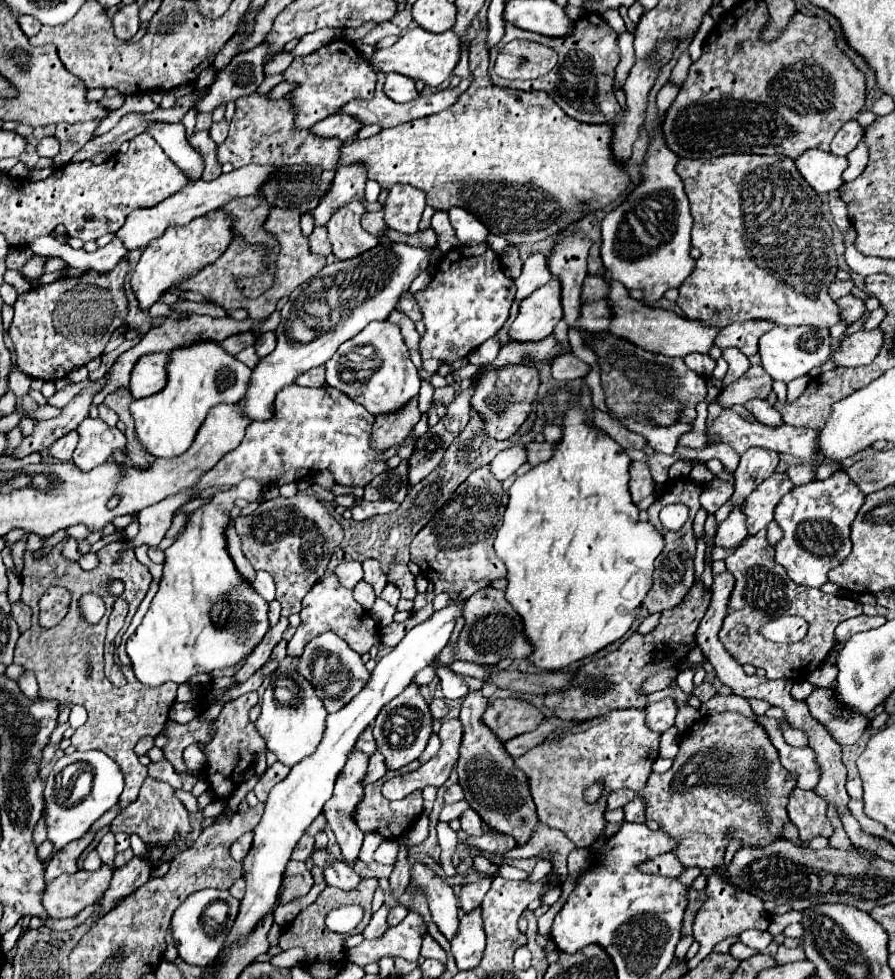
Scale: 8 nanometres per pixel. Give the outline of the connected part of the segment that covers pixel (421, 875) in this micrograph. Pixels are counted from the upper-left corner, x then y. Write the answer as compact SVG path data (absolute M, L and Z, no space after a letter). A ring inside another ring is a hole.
M415 863L411 871L415 875L415 883L425 889L433 923L447 937L447 941L451 941L455 933L459 931L459 905L457 905L453 889L445 885L443 879L439 879L423 863Z

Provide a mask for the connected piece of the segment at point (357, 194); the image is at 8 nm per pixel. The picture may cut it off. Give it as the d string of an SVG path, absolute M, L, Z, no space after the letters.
M363 165L341 167L335 175L335 181L333 181L327 197L323 197L319 207L313 211L315 227L327 225L327 221L331 219L331 213L335 213L335 209L341 209L343 205L357 201L357 199L361 201L363 191L365 191L365 181L367 181L367 173L365 173Z

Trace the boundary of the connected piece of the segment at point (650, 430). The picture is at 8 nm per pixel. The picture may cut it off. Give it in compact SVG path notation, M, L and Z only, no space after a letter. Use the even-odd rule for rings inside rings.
M632 419L623 420L622 423L630 431L644 436L655 451L667 455L675 453L679 435L683 435L685 431L690 431L687 430L689 429L687 423L677 423L673 427L651 427L651 425L643 425Z

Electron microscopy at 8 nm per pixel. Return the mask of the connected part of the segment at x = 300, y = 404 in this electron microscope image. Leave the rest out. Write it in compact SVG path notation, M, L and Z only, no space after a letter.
M287 385L275 397L275 411L269 421L253 421L247 427L247 433L241 445L227 453L213 469L209 469L195 489L185 489L183 493L171 495L147 509L139 511L139 533L133 539L127 539L125 549L135 549L141 545L159 545L171 527L173 513L195 499L203 489L213 485L233 485L243 479L259 479L263 485L285 485L297 483L311 477L323 469L329 469L335 475L339 485L359 485L365 487L367 481L385 471L385 461L373 461L379 451L371 449L369 435L375 417L367 413L363 405L357 405L347 395L339 393L333 387L299 387Z

